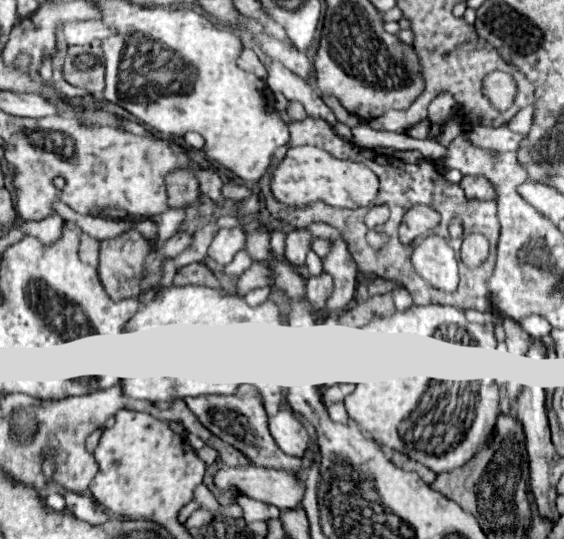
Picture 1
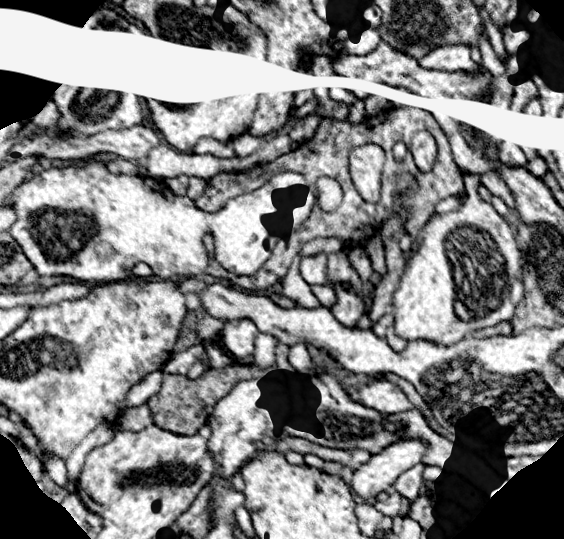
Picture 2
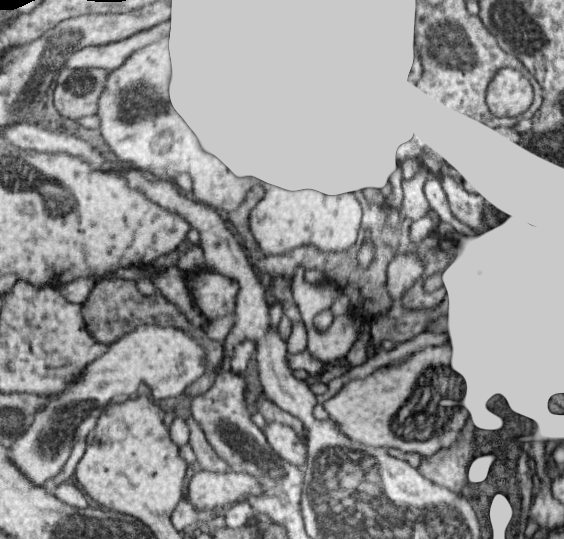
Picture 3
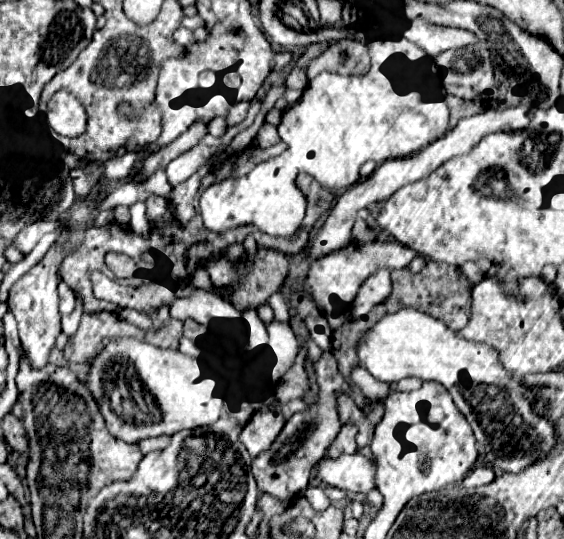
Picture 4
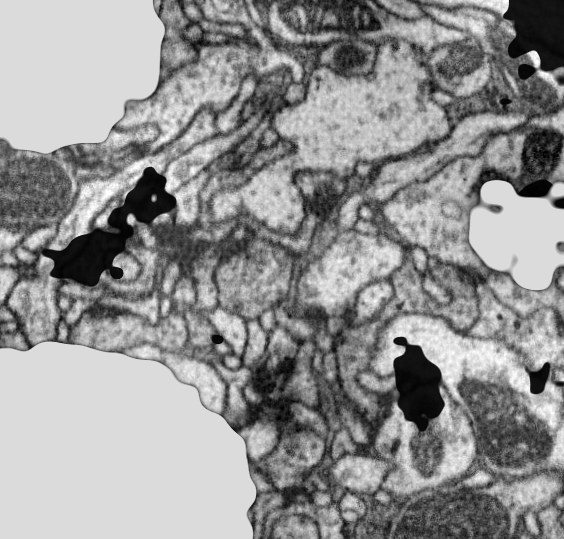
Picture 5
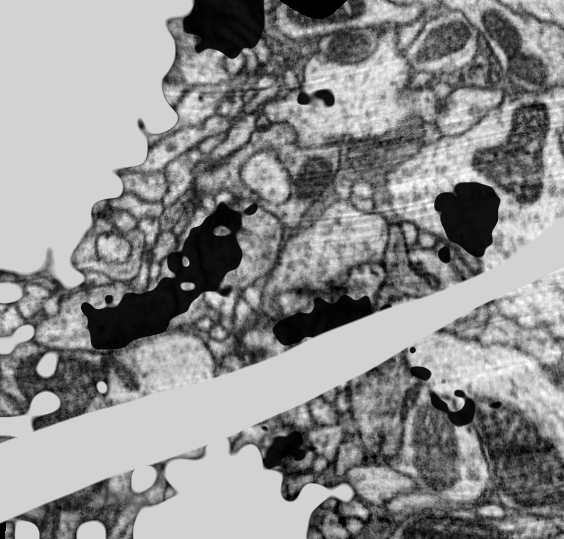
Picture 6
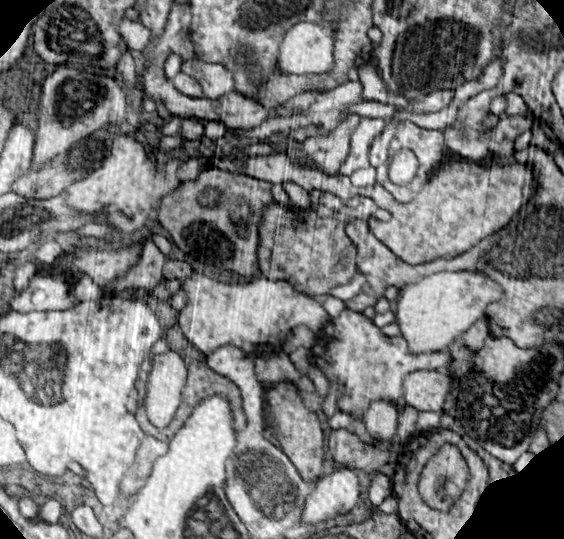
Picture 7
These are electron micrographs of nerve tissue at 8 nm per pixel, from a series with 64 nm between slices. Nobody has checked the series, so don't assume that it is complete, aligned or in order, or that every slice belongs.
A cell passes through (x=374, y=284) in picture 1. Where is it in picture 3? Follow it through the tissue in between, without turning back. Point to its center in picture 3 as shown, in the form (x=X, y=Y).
(x=358, y=356)

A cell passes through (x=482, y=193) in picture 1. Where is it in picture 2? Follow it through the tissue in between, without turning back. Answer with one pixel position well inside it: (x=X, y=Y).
(x=375, y=104)

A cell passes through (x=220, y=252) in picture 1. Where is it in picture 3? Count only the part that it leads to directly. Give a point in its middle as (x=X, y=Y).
(x=215, y=294)

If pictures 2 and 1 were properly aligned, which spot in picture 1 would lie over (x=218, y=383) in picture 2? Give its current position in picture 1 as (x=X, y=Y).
(x=173, y=270)

